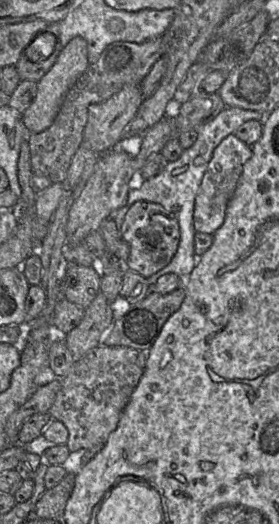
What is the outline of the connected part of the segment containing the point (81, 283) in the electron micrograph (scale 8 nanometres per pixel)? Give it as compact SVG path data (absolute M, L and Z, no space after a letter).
M68 263L61 281L65 299L82 307L88 307L100 292L100 276L92 267Z

